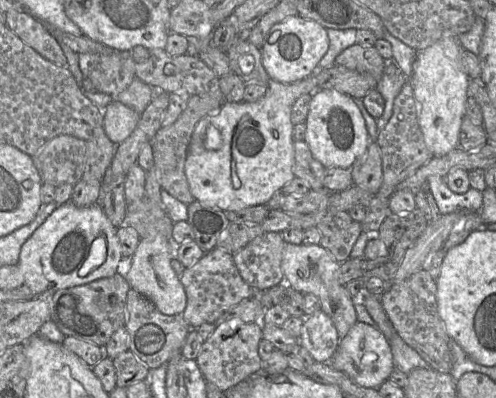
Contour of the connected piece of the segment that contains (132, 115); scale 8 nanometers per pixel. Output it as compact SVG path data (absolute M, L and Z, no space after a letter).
M112 100L103 111L104 131L117 146L132 134L141 117L135 110L116 100Z

